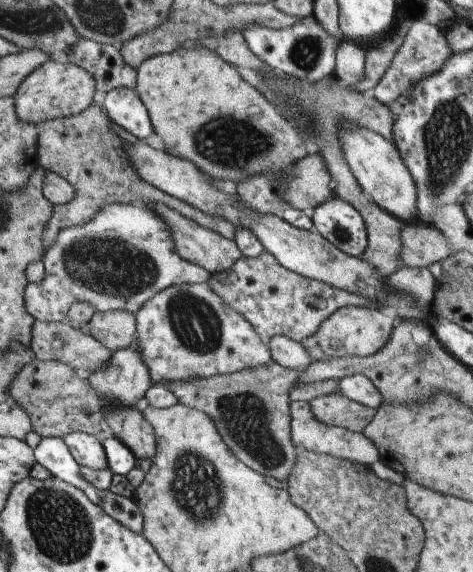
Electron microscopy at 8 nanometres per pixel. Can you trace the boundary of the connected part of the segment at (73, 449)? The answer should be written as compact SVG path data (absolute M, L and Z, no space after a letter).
M71 432L64 435L62 439L79 466L109 471L103 448L91 434Z

